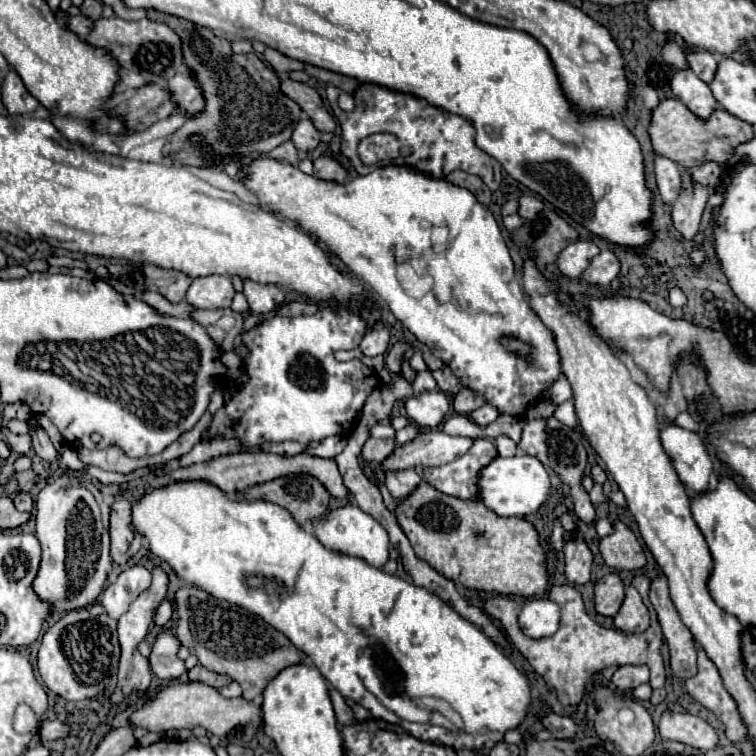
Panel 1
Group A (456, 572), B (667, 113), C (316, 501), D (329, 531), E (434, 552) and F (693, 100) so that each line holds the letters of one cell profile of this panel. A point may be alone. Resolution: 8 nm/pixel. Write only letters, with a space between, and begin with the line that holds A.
A E
B
C
D
F

